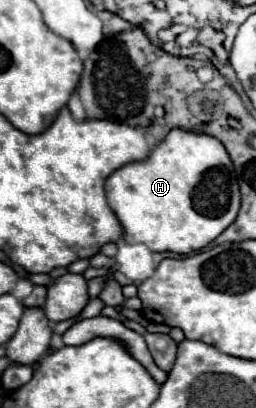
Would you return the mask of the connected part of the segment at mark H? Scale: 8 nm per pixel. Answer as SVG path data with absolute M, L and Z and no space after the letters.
M172 129L156 147L154 151L148 155L148 159L142 159L142 161L134 161L134 163L128 163L128 165L122 165L120 169L116 169L108 179L106 179L106 197L108 197L108 203L112 207L112 211L116 213L122 229L124 229L124 239L128 243L144 243L148 245L153 252L165 252L172 251L172 253L180 253L180 255L190 255L190 253L196 253L200 249L204 249L208 243L212 243L228 225L234 223L236 215L238 215L238 209L240 209L240 189L238 189L238 181L236 181L236 173L234 173L234 165L230 161L230 155L228 151L224 149L224 145L212 137L212 135L206 135L206 133L194 133L194 131L184 131L184 129Z

